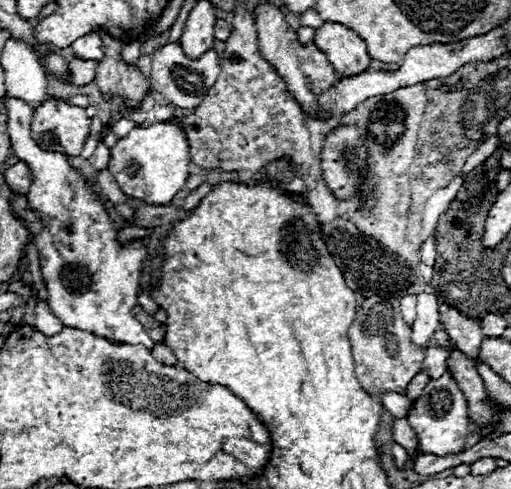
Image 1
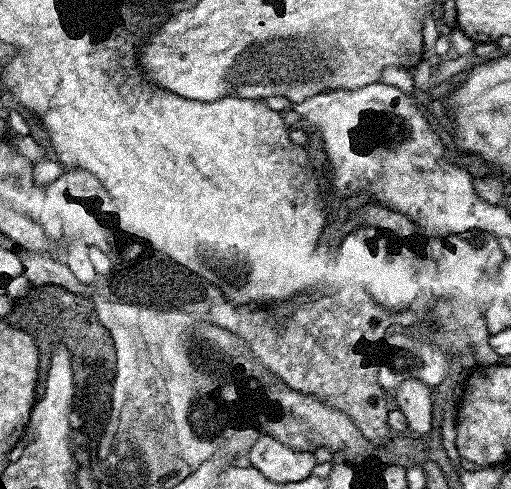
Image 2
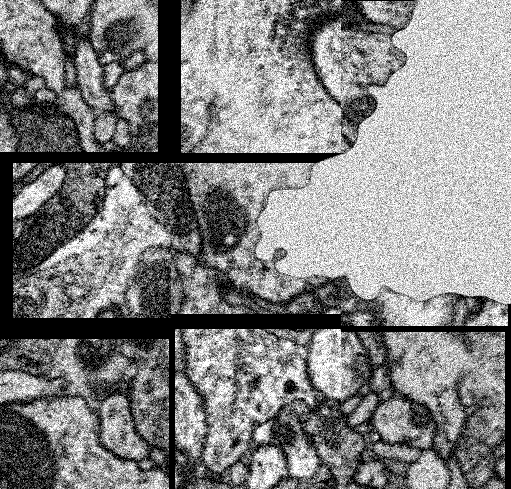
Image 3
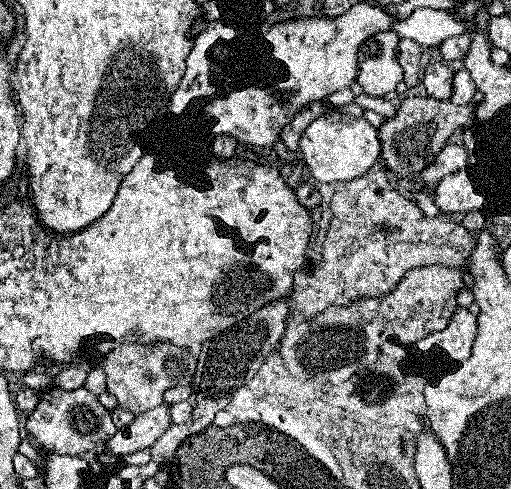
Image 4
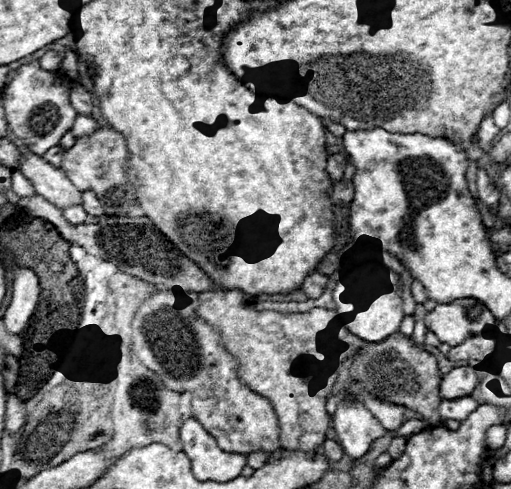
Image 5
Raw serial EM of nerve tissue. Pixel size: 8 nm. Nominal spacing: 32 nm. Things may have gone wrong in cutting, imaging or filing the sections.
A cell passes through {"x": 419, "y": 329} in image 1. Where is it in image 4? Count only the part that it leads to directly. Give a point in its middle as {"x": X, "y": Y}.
{"x": 182, "y": 412}

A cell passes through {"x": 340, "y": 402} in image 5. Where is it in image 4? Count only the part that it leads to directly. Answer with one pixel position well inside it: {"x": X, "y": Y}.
{"x": 458, "y": 193}

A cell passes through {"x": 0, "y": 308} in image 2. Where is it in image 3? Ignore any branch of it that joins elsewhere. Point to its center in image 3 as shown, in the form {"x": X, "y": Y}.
{"x": 20, "y": 99}

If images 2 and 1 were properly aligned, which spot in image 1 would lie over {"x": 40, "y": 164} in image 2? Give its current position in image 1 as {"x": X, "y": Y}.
{"x": 400, "y": 411}

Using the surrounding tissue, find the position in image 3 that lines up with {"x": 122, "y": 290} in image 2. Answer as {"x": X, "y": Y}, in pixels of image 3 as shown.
{"x": 143, "y": 175}

